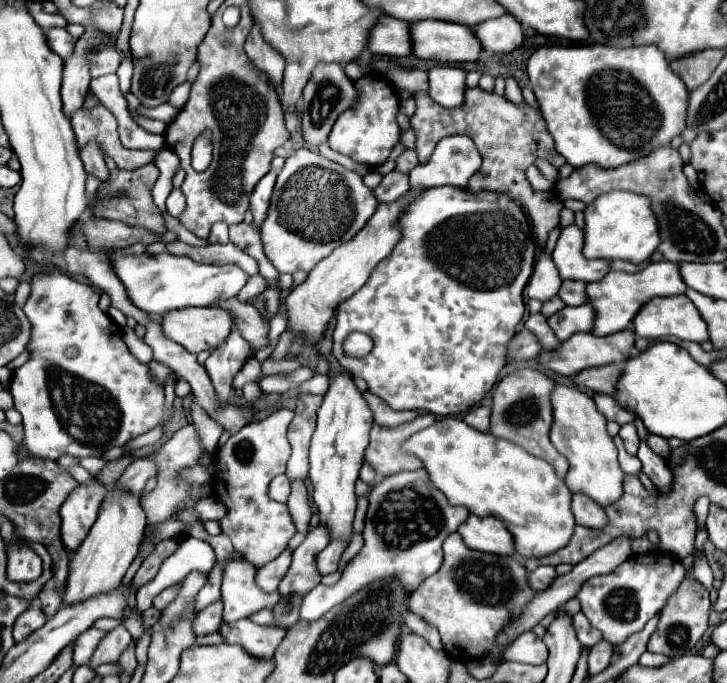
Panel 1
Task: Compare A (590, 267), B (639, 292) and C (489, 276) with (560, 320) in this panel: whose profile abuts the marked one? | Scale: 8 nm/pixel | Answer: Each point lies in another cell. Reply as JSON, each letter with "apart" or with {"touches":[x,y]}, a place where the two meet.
{"A":"apart","B":{"touches":[594,315]},"C":"apart"}

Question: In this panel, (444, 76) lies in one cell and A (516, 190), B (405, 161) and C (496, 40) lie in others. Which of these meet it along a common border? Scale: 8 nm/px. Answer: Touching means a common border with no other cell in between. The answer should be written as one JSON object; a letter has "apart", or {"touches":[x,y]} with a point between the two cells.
{"A":{"touches":[447,107]},"B":"apart","C":"apart"}

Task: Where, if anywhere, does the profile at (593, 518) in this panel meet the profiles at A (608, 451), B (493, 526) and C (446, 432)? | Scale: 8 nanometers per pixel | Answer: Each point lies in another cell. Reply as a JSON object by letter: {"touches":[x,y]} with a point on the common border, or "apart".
{"A":{"touches":[589,498]},"B":"apart","C":{"touches":[571,509]}}

